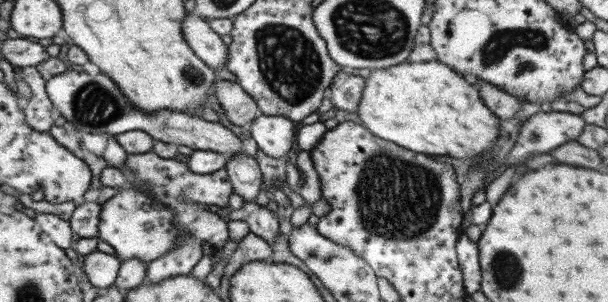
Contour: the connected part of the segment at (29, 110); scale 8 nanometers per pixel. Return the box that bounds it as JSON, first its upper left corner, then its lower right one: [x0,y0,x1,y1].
[22,66,54,132]

